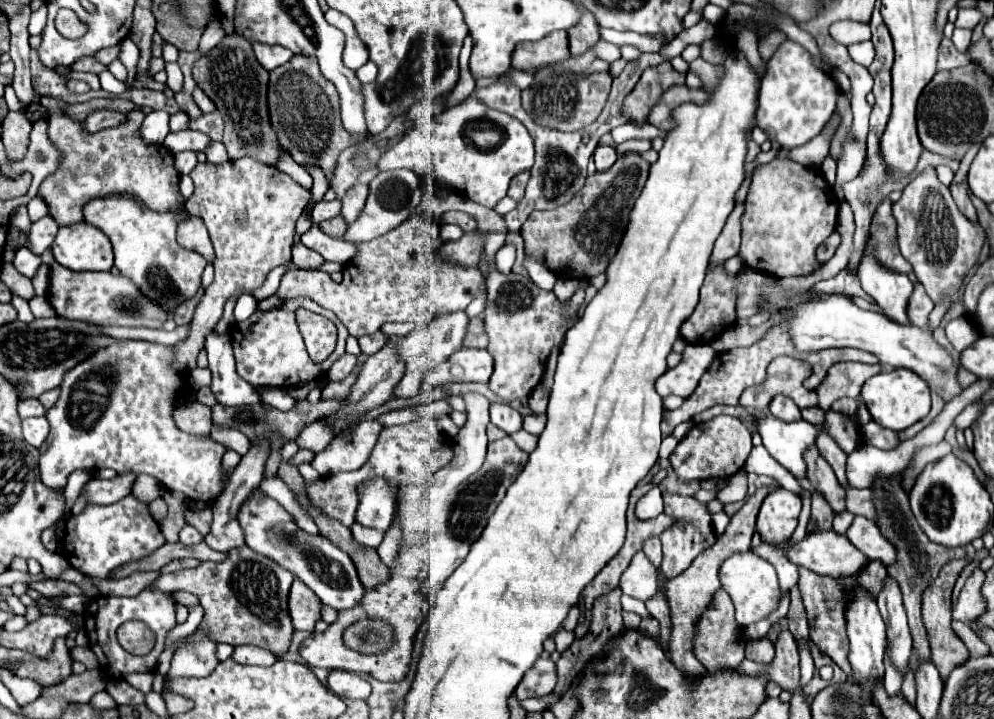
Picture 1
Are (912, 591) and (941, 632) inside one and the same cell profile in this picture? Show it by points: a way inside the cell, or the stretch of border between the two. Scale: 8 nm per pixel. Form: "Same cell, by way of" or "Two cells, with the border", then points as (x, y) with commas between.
Two cells, with the border (931, 660), (931, 649), (921, 614), (924, 591), (938, 578), (942, 567), (946, 563), (954, 559), (967, 558)

